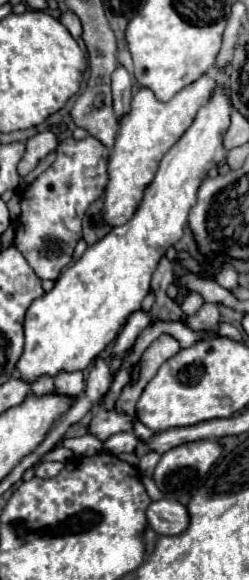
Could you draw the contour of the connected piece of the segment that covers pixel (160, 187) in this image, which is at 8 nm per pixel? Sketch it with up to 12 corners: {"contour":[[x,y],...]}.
{"contour":[[230,63],[128,223],[30,305],[20,379],[86,369],[226,159]]}

